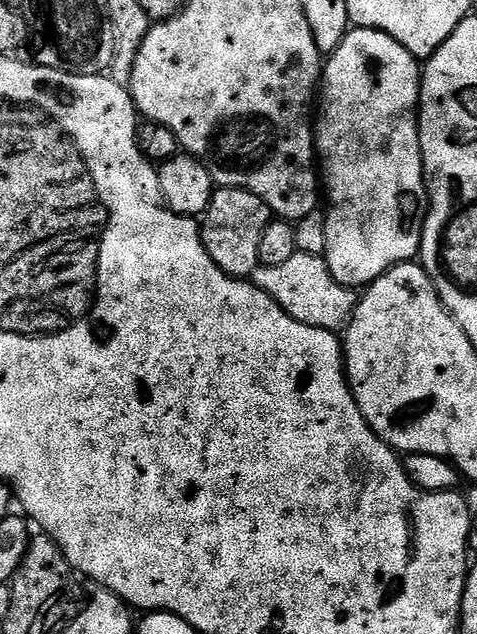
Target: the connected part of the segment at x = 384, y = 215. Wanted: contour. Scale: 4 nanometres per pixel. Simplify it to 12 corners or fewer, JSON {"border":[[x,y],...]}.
{"border":[[353,27],[317,85],[336,286],[400,260],[412,54]]}

